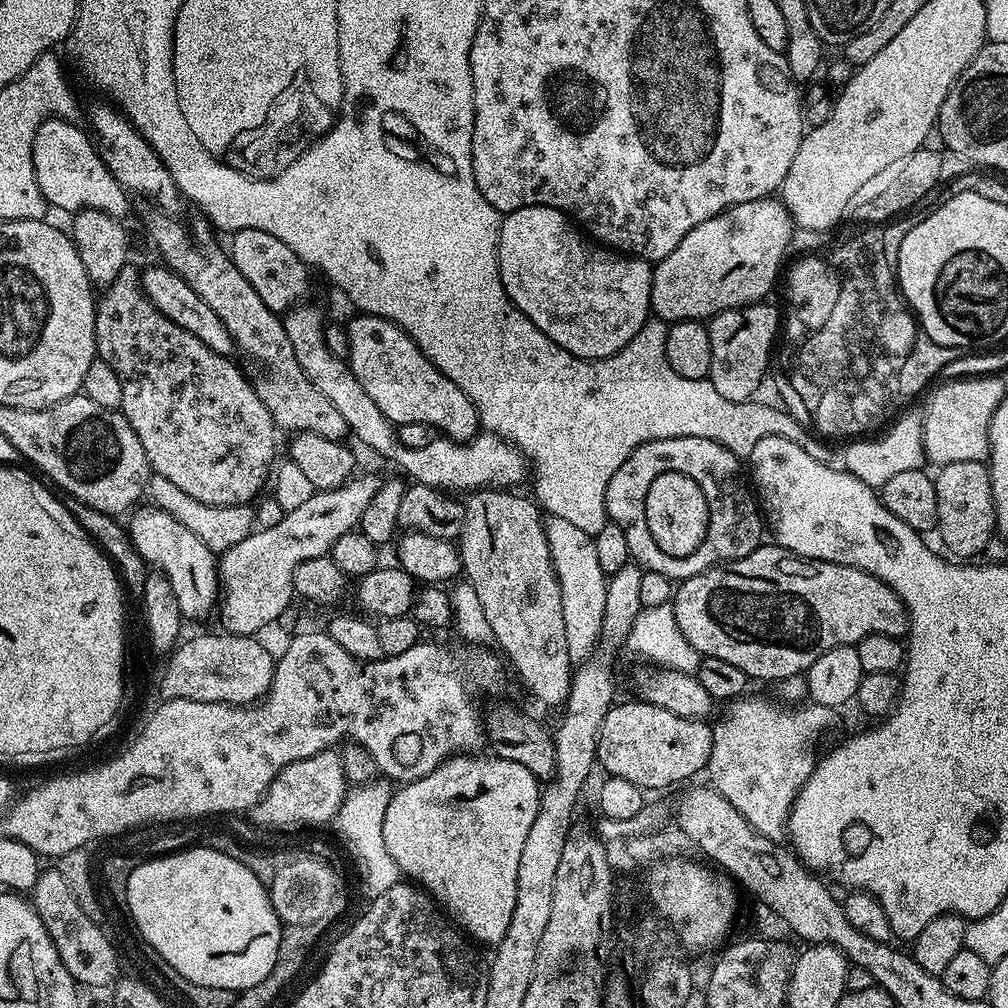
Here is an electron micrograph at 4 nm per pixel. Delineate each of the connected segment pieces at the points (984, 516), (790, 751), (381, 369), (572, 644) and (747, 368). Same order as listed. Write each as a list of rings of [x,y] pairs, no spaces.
[[[985,461],[950,462],[939,465],[935,473],[938,494],[938,522],[936,532],[940,540],[956,558],[976,558],[980,551],[997,535],[994,494]]]
[[[751,694],[741,695],[739,698],[729,699],[723,705],[724,713],[717,724],[711,725],[712,745],[706,776],[709,776],[711,787],[716,789],[730,806],[750,824],[754,831],[767,838],[779,841],[779,836],[785,835],[788,826],[788,815],[792,813],[792,804],[808,781],[814,767],[812,743],[823,734],[827,728],[840,724],[844,720],[843,711],[834,706],[822,706],[811,702],[801,710],[800,716],[788,708],[779,708],[768,700],[759,700]]]
[[[363,314],[353,317],[346,324],[350,338],[347,361],[354,370],[354,378],[362,382],[362,390],[370,394],[374,406],[382,410],[385,418],[397,426],[422,422],[447,439],[471,440],[480,428],[480,415],[470,398],[466,398],[446,374],[439,372],[430,358],[426,358],[419,346],[394,322]]]
[[[548,516],[544,521],[544,533],[561,590],[568,654],[572,661],[583,662],[593,655],[600,639],[602,614],[606,610],[606,574],[598,566],[596,541],[593,536],[586,534],[586,530],[581,530],[557,516]]]
[[[769,302],[748,304],[744,308],[731,308],[717,312],[707,321],[710,334],[710,370],[707,379],[722,398],[742,403],[757,395],[760,383],[768,372],[768,359],[772,356],[772,343],[777,343],[782,316]]]

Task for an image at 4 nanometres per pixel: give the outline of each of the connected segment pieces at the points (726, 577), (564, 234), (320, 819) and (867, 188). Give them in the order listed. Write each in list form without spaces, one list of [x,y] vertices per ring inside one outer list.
[[[775,542],[765,543],[746,554],[746,558],[715,564],[677,583],[670,603],[678,630],[696,652],[738,666],[753,681],[779,682],[800,676],[822,654],[843,644],[855,646],[868,636],[908,635],[908,612],[886,582],[845,564],[807,560]]]
[[[531,204],[507,213],[500,221],[500,243],[496,246],[496,258],[500,261],[502,286],[508,297],[514,302],[514,306],[518,310],[522,310],[522,314],[526,314],[526,318],[530,318],[530,322],[534,322],[534,326],[538,326],[538,330],[542,330],[542,334],[546,334],[546,338],[553,340],[559,348],[566,350],[570,356],[577,356],[593,362],[612,356],[618,350],[622,350],[622,346],[626,346],[626,342],[630,342],[630,338],[634,338],[634,334],[638,334],[638,330],[642,330],[642,326],[650,319],[653,265],[649,261],[641,260],[638,256],[621,254],[599,242],[593,242],[565,212],[559,212],[557,208]]]
[[[339,751],[319,752],[310,758],[302,758],[298,762],[290,762],[276,775],[274,782],[266,790],[266,794],[250,809],[250,820],[253,825],[261,824],[264,828],[308,828],[311,824],[324,824],[335,821],[336,811],[342,806],[350,783],[343,774],[342,758]]]
[[[922,147],[914,154],[910,154],[910,158],[901,158],[900,161],[886,166],[886,170],[882,170],[882,174],[874,174],[874,178],[865,182],[861,189],[857,190],[850,198],[850,202],[846,202],[844,220],[848,222],[862,220],[864,221],[862,223],[866,224],[871,221],[869,220],[871,216],[892,218],[888,216],[898,215],[897,217],[899,217],[901,214],[915,209],[920,204],[919,200],[932,187],[931,192],[941,183],[940,175],[944,172],[944,158],[941,153]]]

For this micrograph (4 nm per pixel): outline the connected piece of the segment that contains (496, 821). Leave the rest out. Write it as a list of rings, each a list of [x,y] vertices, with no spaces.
[[[495,754],[484,755],[449,756],[430,774],[397,787],[386,806],[382,838],[401,873],[424,888],[461,931],[471,939],[495,946],[513,917],[518,862],[526,834],[530,834],[538,814],[542,784],[526,766]]]

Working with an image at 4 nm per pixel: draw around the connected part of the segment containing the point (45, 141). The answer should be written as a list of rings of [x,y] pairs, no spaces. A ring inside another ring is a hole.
[[[53,118],[38,126],[38,134],[34,134],[32,147],[38,186],[53,209],[61,208],[67,214],[75,214],[83,208],[89,208],[124,218],[128,212],[129,193],[102,162],[93,137],[85,129],[84,132],[76,122],[68,118]]]

